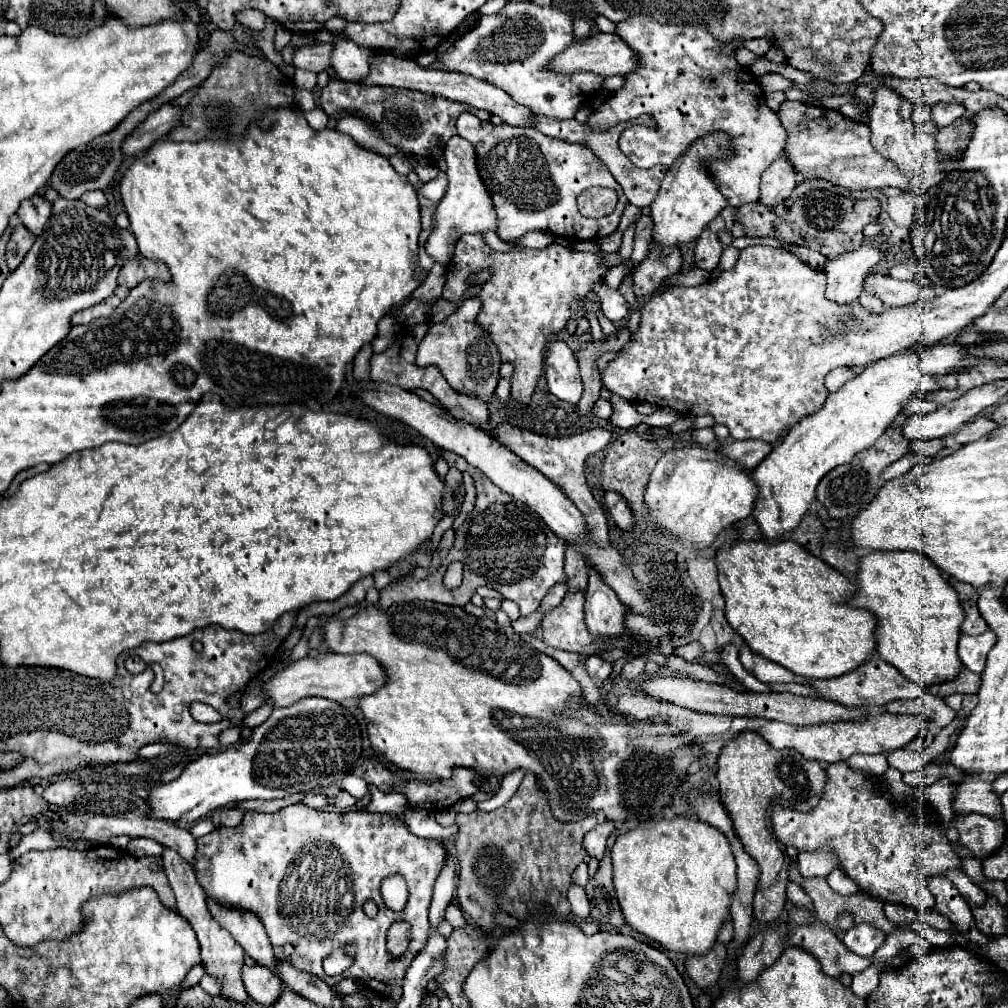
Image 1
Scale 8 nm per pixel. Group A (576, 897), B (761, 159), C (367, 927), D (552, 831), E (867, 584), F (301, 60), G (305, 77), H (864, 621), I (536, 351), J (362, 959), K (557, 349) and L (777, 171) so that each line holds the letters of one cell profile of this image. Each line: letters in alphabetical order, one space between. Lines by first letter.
A
B
C J
D
E
F
G
H
I
K
L

